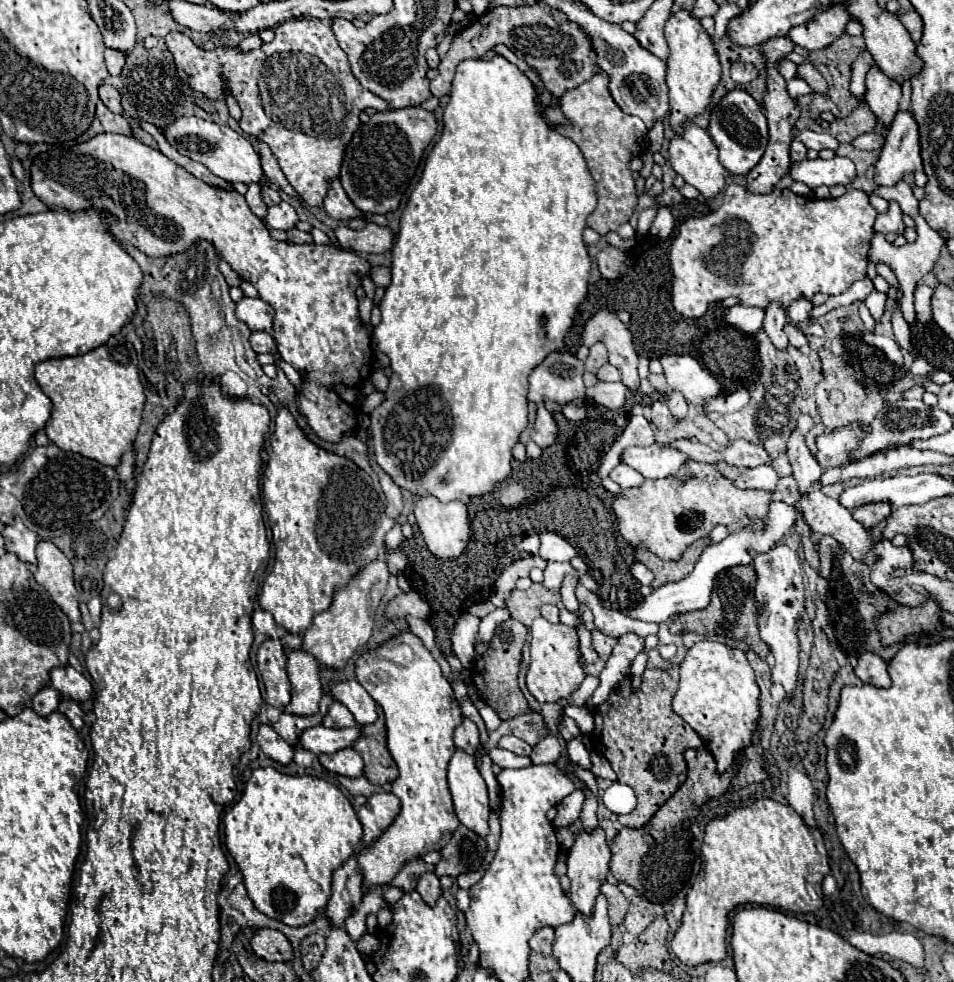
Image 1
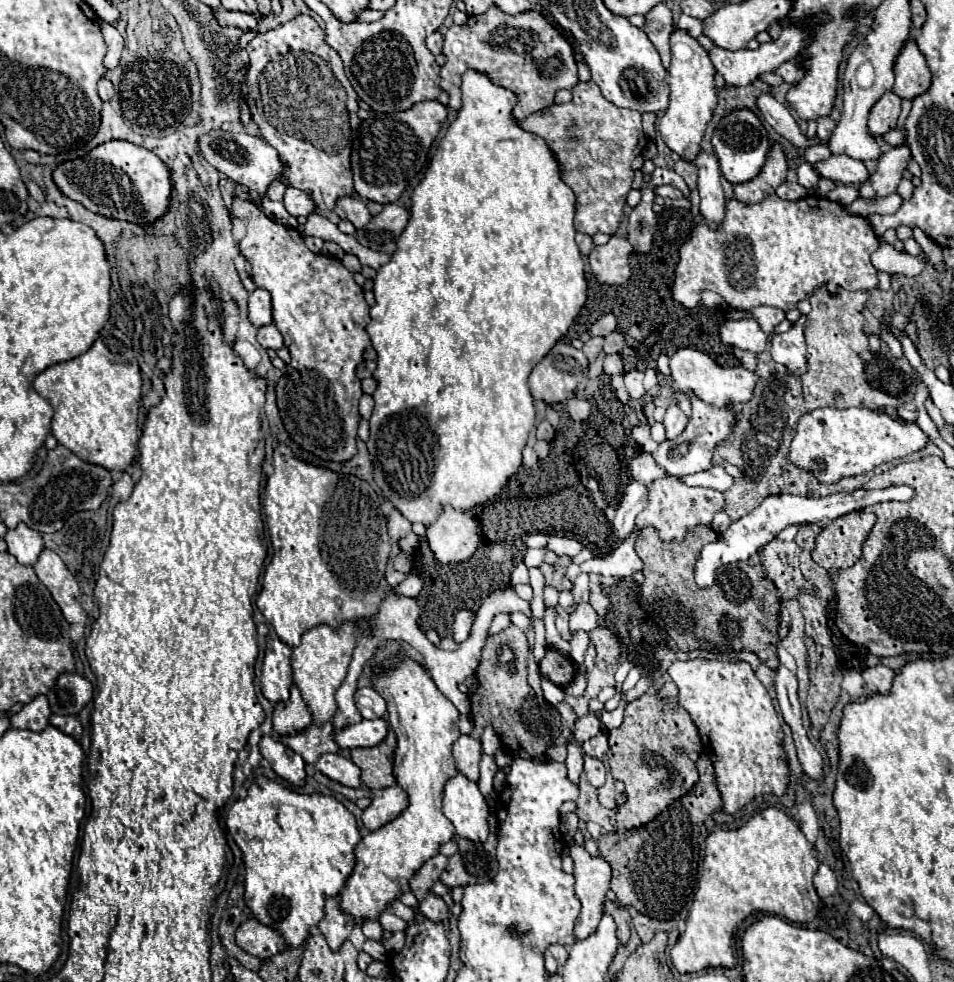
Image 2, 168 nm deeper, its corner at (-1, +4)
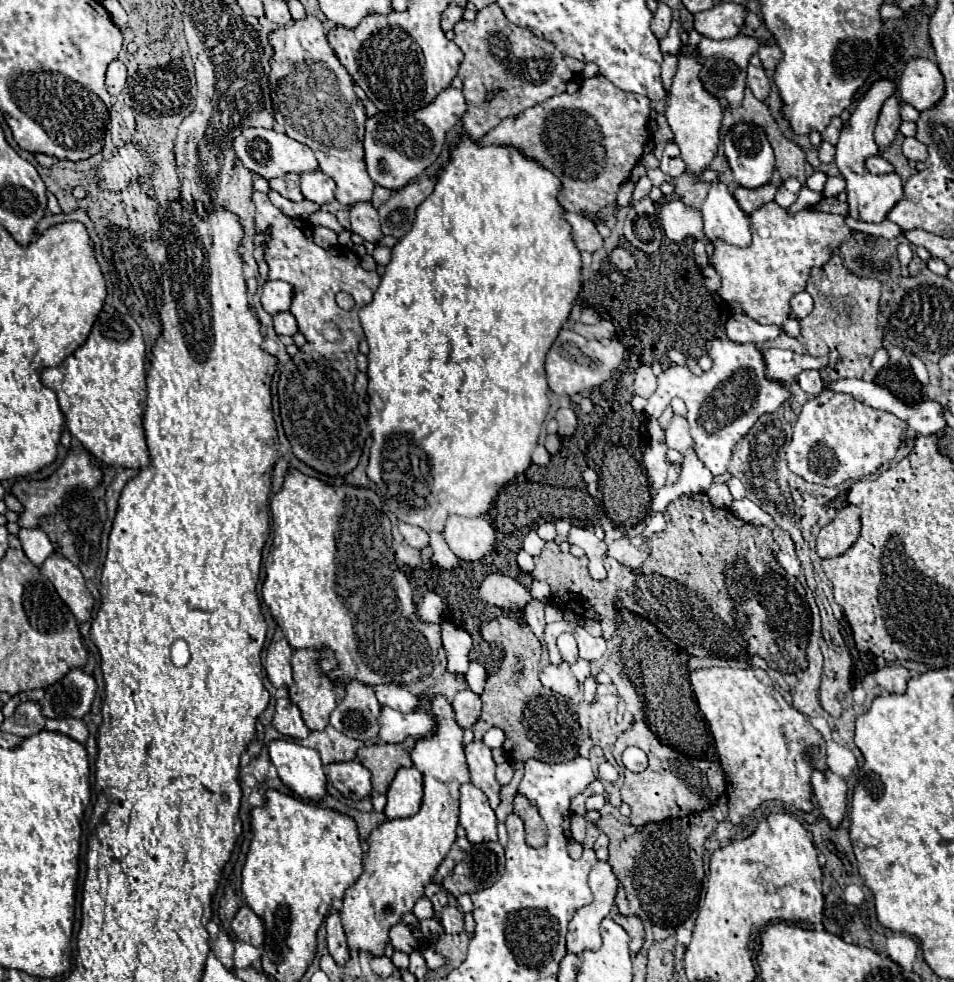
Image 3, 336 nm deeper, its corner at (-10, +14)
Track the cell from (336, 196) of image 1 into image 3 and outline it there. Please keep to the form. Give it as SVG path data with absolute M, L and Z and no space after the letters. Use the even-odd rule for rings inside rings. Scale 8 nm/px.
M355 202L351 206L351 230L369 242L379 242L383 238L377 210L371 206L371 202Z

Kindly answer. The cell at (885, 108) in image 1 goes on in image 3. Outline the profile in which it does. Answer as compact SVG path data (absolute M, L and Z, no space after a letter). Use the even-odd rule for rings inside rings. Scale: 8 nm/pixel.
M891 94L879 114L879 122L875 128L875 140L879 144L879 150L887 150L887 146L891 144L891 140L895 138L899 124L901 124L901 102L895 94Z

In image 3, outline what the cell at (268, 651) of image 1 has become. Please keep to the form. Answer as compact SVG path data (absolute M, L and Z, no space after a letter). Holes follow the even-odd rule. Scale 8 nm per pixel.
M277 628L267 648L267 660L265 660L267 676L275 688L289 688L293 684L291 656L293 656L293 648L289 646L283 632Z

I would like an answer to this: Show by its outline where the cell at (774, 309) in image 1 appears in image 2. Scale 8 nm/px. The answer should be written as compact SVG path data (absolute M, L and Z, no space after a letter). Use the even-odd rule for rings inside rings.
M792 332L772 336L772 358L788 368L796 378L806 374L806 342L804 336L792 336Z

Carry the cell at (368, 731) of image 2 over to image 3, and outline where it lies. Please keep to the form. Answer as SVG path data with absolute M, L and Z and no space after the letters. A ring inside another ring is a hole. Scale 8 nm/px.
M383 708L377 722L379 722L381 742L403 742L407 736L417 740L417 738L429 736L435 728L435 722L429 714L423 714L423 712L403 714L393 708Z

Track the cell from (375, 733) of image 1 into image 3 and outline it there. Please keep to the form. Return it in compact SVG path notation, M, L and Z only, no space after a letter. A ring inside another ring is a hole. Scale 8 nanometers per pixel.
M407 738L397 744L371 744L357 750L357 760L371 772L373 790L387 792L395 772L399 768L411 766L409 752L413 750L415 740Z

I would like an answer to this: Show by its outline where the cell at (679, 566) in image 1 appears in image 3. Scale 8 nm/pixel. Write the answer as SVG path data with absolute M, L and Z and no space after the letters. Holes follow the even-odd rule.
M689 494L689 496L679 496L677 500L673 500L667 508L665 508L665 516L667 516L667 526L663 532L659 534L653 534L651 536L651 556L643 562L643 566L639 570L629 570L629 568L623 568L623 566L615 566L615 568L607 568L607 578L605 580L593 580L587 572L587 562L585 558L575 558L571 552L561 552L557 548L557 544L553 542L547 542L541 556L535 558L535 570L531 572L533 578L537 580L545 580L549 586L551 586L551 592L553 592L553 602L561 608L567 608L567 610L573 610L575 614L583 616L583 618L593 618L593 620L599 620L599 616L607 616L605 612L605 596L615 596L623 602L625 608L629 608L631 612L651 620L669 640L673 640L677 646L685 648L689 654L693 656L713 656L713 658L735 658L735 660L743 660L743 656L761 656L767 660L767 664L779 672L795 672L797 668L807 668L807 660L805 660L805 646L809 642L809 634L811 634L811 610L809 610L809 604L805 600L805 588L801 584L797 584L795 580L789 580L785 570L779 566L777 562L777 552L779 552L779 544L773 540L773 534L767 526L755 526L743 520L733 516L731 510L725 510L725 508L715 508L711 506L707 494Z

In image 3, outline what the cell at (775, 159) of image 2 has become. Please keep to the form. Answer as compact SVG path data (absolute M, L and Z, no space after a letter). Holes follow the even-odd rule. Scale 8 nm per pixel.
M773 182L763 184L763 188L743 188L743 186L737 186L733 196L739 202L739 206L743 208L743 212L751 214L759 206L771 202L775 198L777 190L779 190L779 184L773 184Z

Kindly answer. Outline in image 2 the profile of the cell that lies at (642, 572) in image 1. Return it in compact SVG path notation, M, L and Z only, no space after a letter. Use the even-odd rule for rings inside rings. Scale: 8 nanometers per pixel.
M634 526L634 530L628 534L628 538L616 548L614 554L608 557L595 557L587 560L580 565L582 572L590 574L601 574L608 576L632 576L634 572L642 570L642 560L634 552L634 542L640 536L640 528Z

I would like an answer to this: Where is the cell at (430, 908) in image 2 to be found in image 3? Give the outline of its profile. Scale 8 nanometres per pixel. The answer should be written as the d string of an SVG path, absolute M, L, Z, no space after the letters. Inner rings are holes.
M445 906L441 912L441 926L449 934L461 932L463 930L463 914L453 906Z

